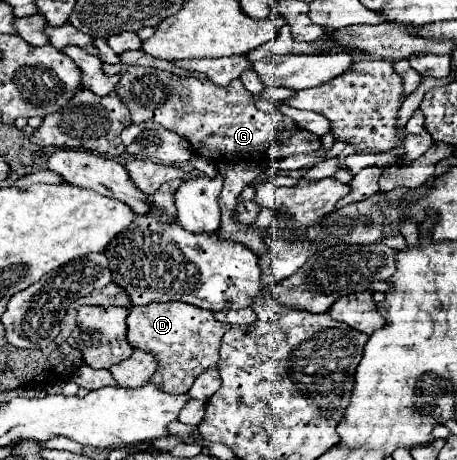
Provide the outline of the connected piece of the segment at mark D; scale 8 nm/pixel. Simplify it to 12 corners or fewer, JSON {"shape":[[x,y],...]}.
{"shape":[[188,303],[128,309],[126,339],[150,381],[186,393],[218,365],[230,325]]}

